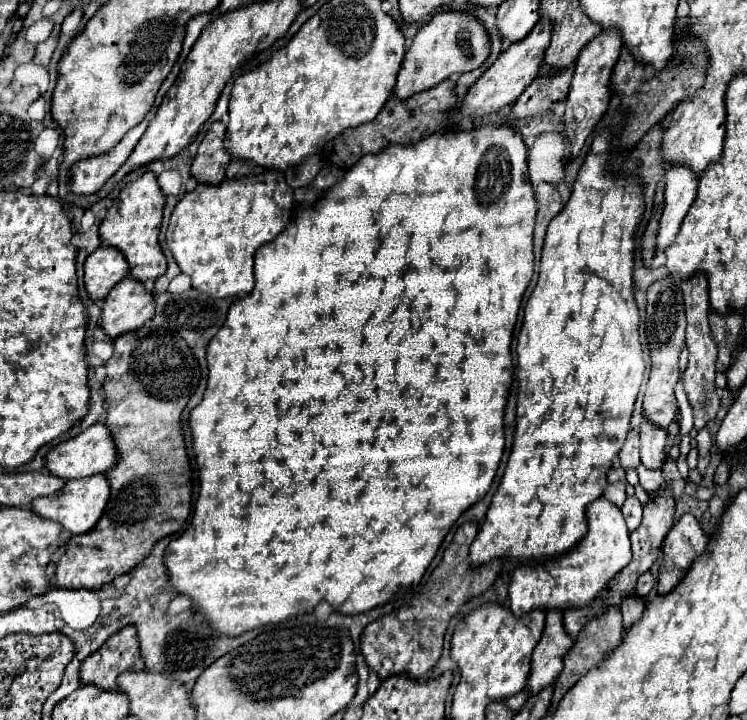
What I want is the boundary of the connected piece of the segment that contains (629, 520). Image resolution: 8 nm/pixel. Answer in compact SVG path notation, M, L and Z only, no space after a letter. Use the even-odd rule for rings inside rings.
M628 496L624 506L622 506L622 514L626 518L626 524L628 524L628 530L636 530L640 520L642 520L642 504L638 502L636 496Z

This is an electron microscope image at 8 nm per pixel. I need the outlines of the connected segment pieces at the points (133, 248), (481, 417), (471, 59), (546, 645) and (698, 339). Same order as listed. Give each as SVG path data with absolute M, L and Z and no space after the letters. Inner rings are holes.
M146 172L134 182L128 182L120 190L118 202L108 210L106 218L100 224L102 244L116 246L126 256L130 264L130 276L134 276L134 280L142 280L142 282L146 282L148 278L156 280L166 272L166 256L158 244L164 204L166 198L158 186L156 174Z
M492 124L478 126L470 132L466 132L462 128L458 128L458 130L448 128L448 130L438 130L434 136L426 136L426 140L420 140L418 144L390 146L390 148L384 148L382 152L378 152L378 154L362 156L346 172L346 176L342 180L338 180L312 208L298 212L280 236L276 236L272 242L258 248L256 260L254 260L254 274L256 274L254 290L246 298L236 300L230 306L226 324L218 330L214 340L208 344L208 370L210 370L208 388L204 392L204 400L200 402L200 406L196 406L190 412L194 452L196 452L196 462L200 466L200 494L198 494L198 500L196 500L192 522L188 524L186 532L180 538L170 542L166 556L164 556L164 562L168 566L170 584L180 594L186 594L186 596L192 598L198 612L202 612L206 616L206 622L212 624L212 628L216 632L226 634L226 636L240 636L248 630L254 630L254 628L260 628L260 626L266 626L266 624L280 624L288 618L296 616L302 608L312 610L320 600L330 602L330 606L336 612L362 614L362 612L368 612L368 610L372 610L380 604L390 602L400 590L406 590L412 584L418 584L422 580L424 572L428 570L430 562L434 560L442 540L446 538L446 534L450 532L454 522L460 518L460 514L464 510L468 510L472 504L482 500L484 494L488 492L488 488L490 488L490 484L496 476L502 452L504 452L504 408L506 408L512 378L514 378L514 362L512 362L510 344L512 344L512 330L516 326L522 296L524 296L524 292L526 292L526 288L532 280L532 274L534 274L532 236L534 236L536 214L538 214L538 200L536 200L536 192L534 192L534 188L530 184L530 176L528 176L526 144L524 144L518 130L514 130L512 126L506 126L506 124L502 124L502 126L492 126Z
M454 10L438 12L414 36L410 50L406 52L404 64L398 72L394 94L400 98L408 98L414 92L432 88L434 84L450 78L452 74L472 72L480 68L488 56L490 56L490 34L478 18L474 18L468 12L454 12Z
M546 612L546 626L544 626L542 638L536 644L534 654L532 654L532 672L528 678L528 686L532 686L530 696L538 694L542 688L546 688L548 684L552 684L558 678L558 674L564 668L564 656L572 648L572 644L574 644L574 640L568 636L568 632L564 630L564 624L562 624L562 612Z
M694 276L694 280L682 282L682 294L686 304L686 346L690 350L690 362L684 372L684 388L688 394L688 400L694 410L694 428L700 430L706 426L708 420L712 420L718 412L718 394L714 388L714 374L716 374L716 358L718 358L718 346L712 338L710 326L708 326L708 312L710 312L710 300L708 300L708 288L706 288L706 276Z

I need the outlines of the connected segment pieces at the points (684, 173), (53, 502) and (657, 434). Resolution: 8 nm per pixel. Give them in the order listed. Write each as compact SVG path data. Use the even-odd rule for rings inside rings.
M668 168L666 176L666 206L658 230L658 252L664 250L678 234L680 224L696 198L698 176L688 168Z
M96 474L90 478L82 478L82 480L68 480L60 494L34 500L32 510L38 512L38 516L42 516L42 518L60 522L72 534L86 534L98 524L98 520L108 504L108 498L110 498L110 482L108 482L106 474Z
M642 420L640 424L640 458L646 468L662 468L664 466L664 444L668 432L664 428L654 428L650 420Z

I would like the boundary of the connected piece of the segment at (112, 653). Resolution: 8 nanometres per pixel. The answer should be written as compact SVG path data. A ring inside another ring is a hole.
M126 626L110 636L100 650L88 656L80 668L82 684L94 684L102 690L114 690L118 674L124 670L142 670L144 660L138 648L134 626Z

